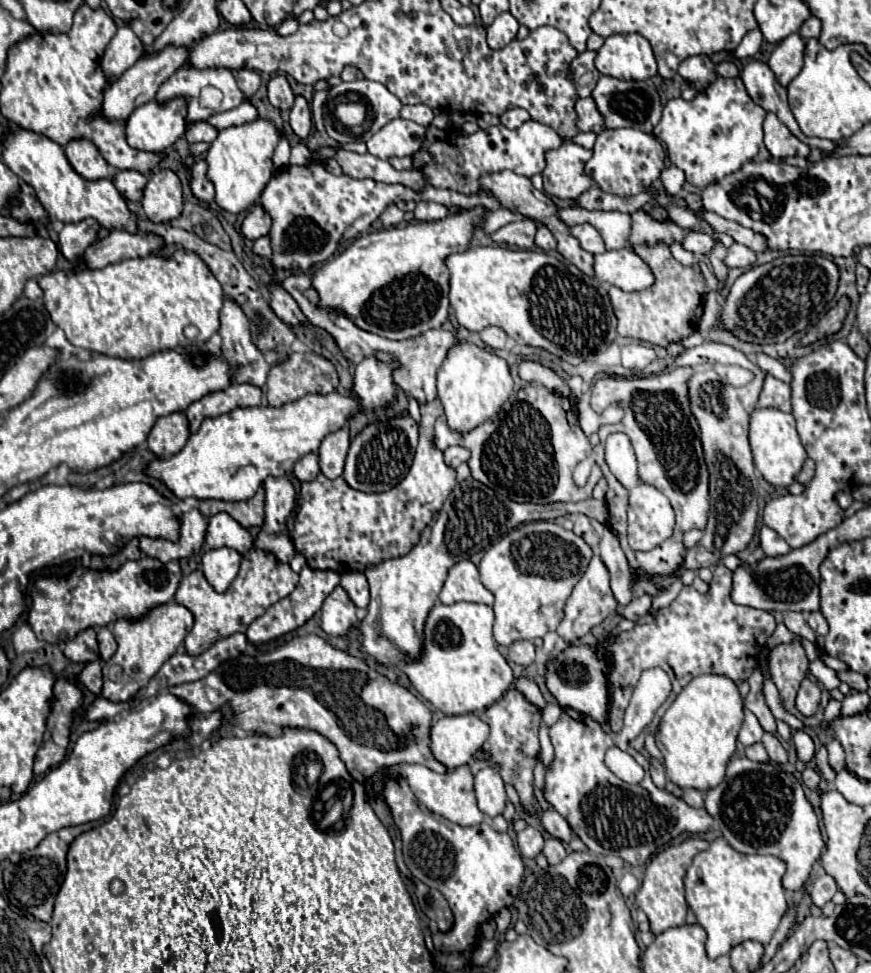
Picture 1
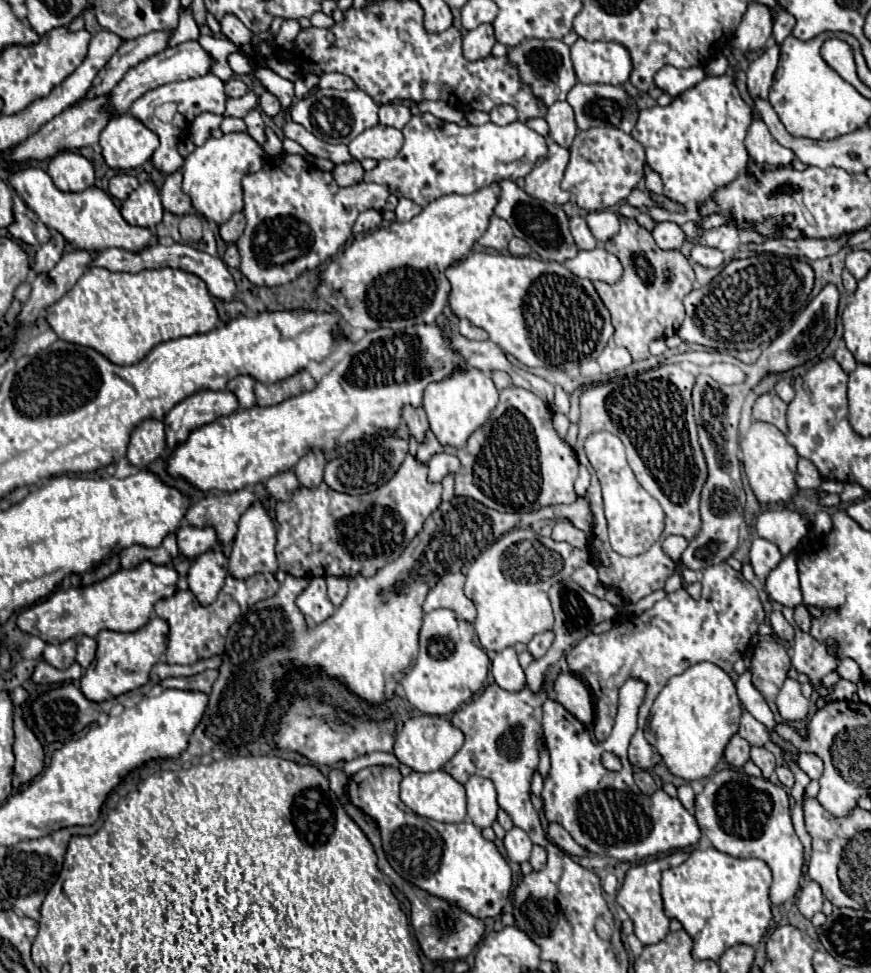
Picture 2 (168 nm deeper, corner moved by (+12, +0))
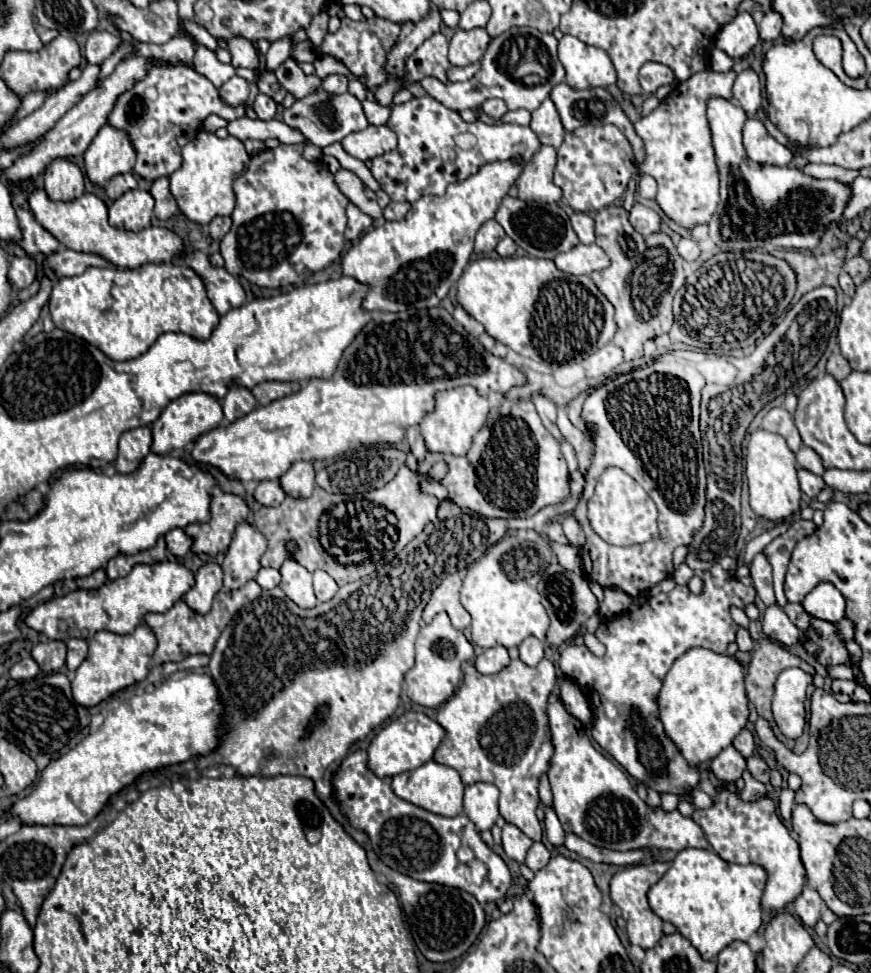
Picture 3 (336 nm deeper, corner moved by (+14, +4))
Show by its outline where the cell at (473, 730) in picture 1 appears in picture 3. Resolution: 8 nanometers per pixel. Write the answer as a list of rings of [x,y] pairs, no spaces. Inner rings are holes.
[[[404,712],[394,722],[384,726],[374,736],[374,740],[370,742],[370,746],[366,750],[366,754],[368,754],[368,768],[378,778],[396,776],[396,774],[414,770],[414,768],[422,766],[424,762],[432,760],[432,754],[438,748],[442,738],[444,738],[444,730],[438,726],[438,722],[434,722],[432,718],[428,718],[422,712]]]

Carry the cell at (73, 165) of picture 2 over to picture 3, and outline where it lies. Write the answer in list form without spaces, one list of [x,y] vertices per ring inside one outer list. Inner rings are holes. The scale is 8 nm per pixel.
[[[64,158],[48,164],[44,172],[44,192],[54,202],[70,202],[84,194],[84,174],[82,170]]]

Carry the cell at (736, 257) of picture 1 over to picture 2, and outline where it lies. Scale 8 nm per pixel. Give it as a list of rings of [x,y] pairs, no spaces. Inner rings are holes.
[[[698,244],[692,248],[692,260],[698,262],[700,266],[706,266],[706,268],[718,268],[724,264],[724,254],[720,250]]]

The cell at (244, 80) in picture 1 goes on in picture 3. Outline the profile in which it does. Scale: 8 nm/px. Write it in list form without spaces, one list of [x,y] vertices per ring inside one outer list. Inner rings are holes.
[[[232,76],[228,82],[220,86],[220,100],[228,106],[242,106],[248,98],[248,82],[240,76]]]

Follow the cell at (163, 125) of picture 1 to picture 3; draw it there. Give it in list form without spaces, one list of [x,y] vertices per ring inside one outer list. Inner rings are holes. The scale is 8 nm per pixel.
[[[102,126],[84,152],[84,172],[92,184],[104,186],[112,176],[126,174],[134,168],[136,150],[128,136],[112,126]]]

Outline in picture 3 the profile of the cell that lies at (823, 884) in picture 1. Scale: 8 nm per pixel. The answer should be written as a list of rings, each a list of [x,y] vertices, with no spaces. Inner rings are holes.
[[[806,886],[804,892],[794,902],[794,912],[804,926],[814,926],[820,920],[820,906],[822,906],[820,894]]]

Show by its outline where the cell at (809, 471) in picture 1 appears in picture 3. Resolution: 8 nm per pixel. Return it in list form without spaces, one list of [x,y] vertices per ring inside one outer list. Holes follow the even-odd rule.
[[[802,446],[800,448],[800,452],[796,454],[796,460],[798,460],[798,466],[802,466],[802,468],[806,468],[806,470],[810,470],[810,472],[814,472],[814,474],[824,474],[824,466],[822,466],[822,460],[820,460],[820,456],[812,450],[812,448],[808,448],[808,446]]]

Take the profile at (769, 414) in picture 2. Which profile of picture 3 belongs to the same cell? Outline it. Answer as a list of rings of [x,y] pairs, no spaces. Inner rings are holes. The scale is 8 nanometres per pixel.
[[[774,408],[774,410],[770,410],[770,412],[764,416],[764,420],[762,420],[762,428],[768,430],[768,432],[774,432],[774,434],[780,434],[780,436],[786,440],[786,444],[788,444],[788,448],[790,448],[792,452],[800,450],[802,440],[800,440],[798,428],[794,426],[792,416],[790,416],[784,408]]]

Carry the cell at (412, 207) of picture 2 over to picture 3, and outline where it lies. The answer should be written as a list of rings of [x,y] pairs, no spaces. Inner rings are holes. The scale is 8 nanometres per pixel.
[[[390,202],[384,208],[384,218],[386,220],[400,220],[400,218],[404,218],[404,214],[408,210],[410,210],[410,204],[408,202]]]

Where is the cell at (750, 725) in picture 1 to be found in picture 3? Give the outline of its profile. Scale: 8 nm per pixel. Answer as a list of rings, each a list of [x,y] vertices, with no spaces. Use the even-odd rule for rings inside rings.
[[[728,746],[722,750],[710,764],[710,770],[714,776],[724,784],[734,784],[742,772],[746,770],[746,760],[740,756],[740,752],[734,746]]]

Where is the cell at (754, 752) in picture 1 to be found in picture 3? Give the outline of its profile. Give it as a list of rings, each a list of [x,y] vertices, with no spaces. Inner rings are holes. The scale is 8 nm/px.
[[[744,772],[744,782],[746,782],[746,786],[744,786],[744,790],[740,792],[740,798],[744,798],[744,802],[754,802],[756,798],[764,798],[764,794],[766,794],[766,788],[764,788],[764,784],[762,782],[758,782],[758,780],[754,780],[752,776],[750,776],[750,772]]]

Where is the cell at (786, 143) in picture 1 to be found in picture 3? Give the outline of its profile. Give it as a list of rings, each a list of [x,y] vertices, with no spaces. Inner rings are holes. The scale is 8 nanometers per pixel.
[[[750,118],[744,124],[744,148],[750,160],[766,166],[788,166],[794,158],[794,154],[778,144],[756,118]]]

